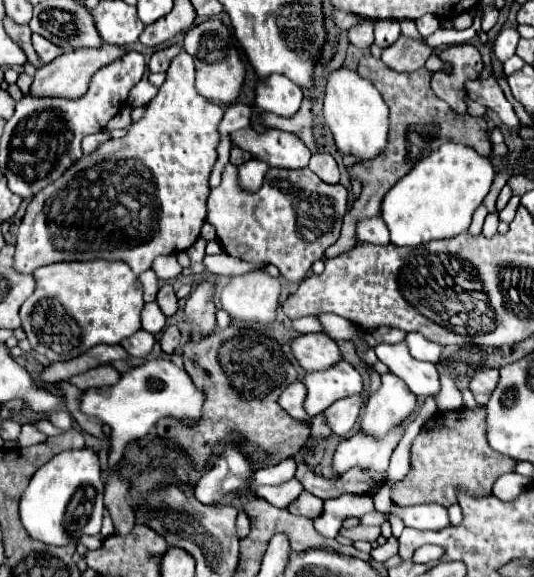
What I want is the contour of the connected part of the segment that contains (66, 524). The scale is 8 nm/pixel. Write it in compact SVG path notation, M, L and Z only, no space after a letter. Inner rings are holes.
M82 447L62 451L40 467L20 499L20 519L32 539L48 545L68 545L82 535L98 535L104 515L104 487L100 481L100 457Z

